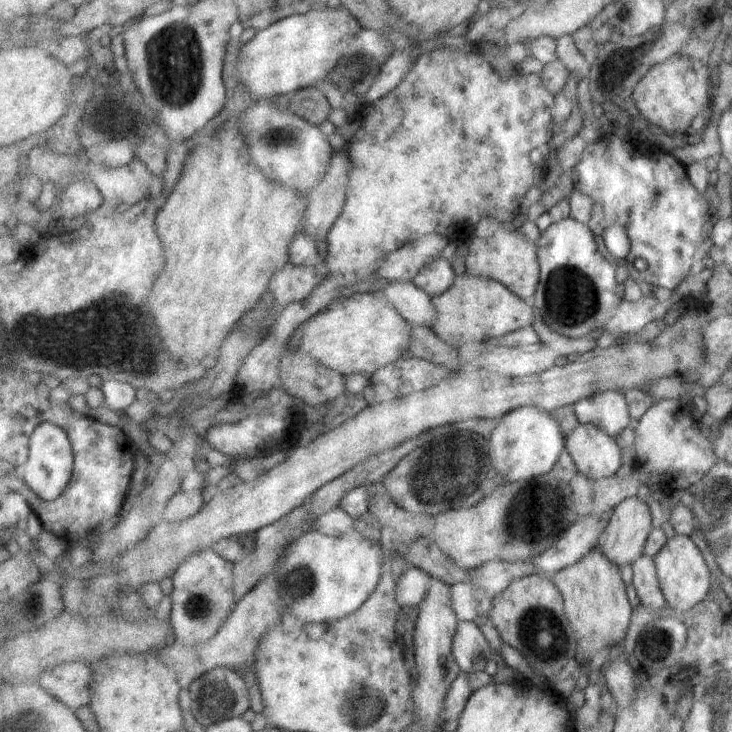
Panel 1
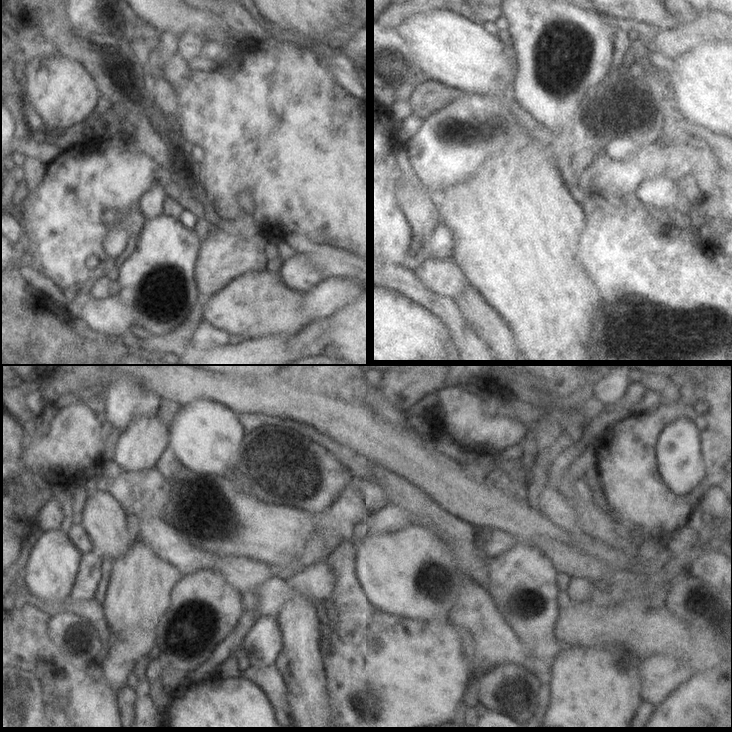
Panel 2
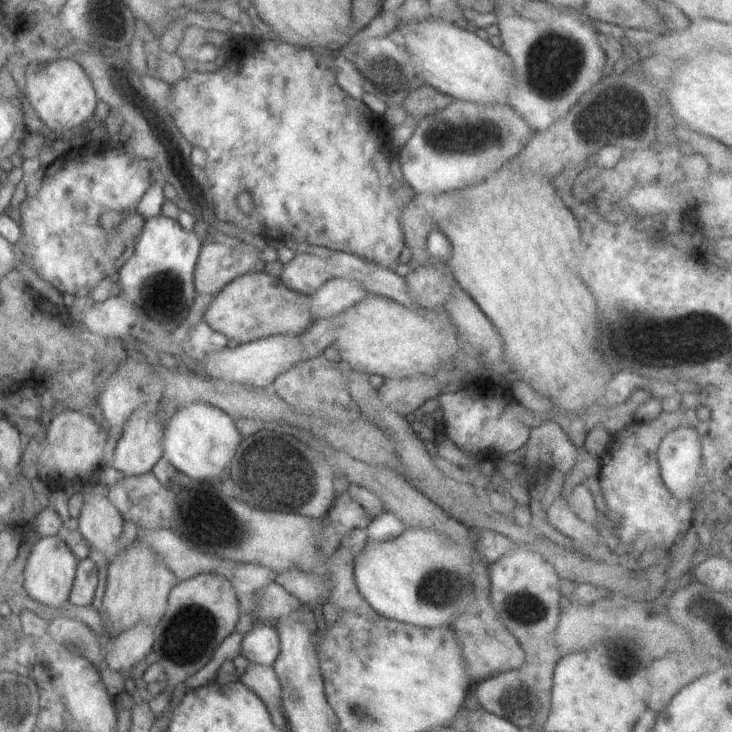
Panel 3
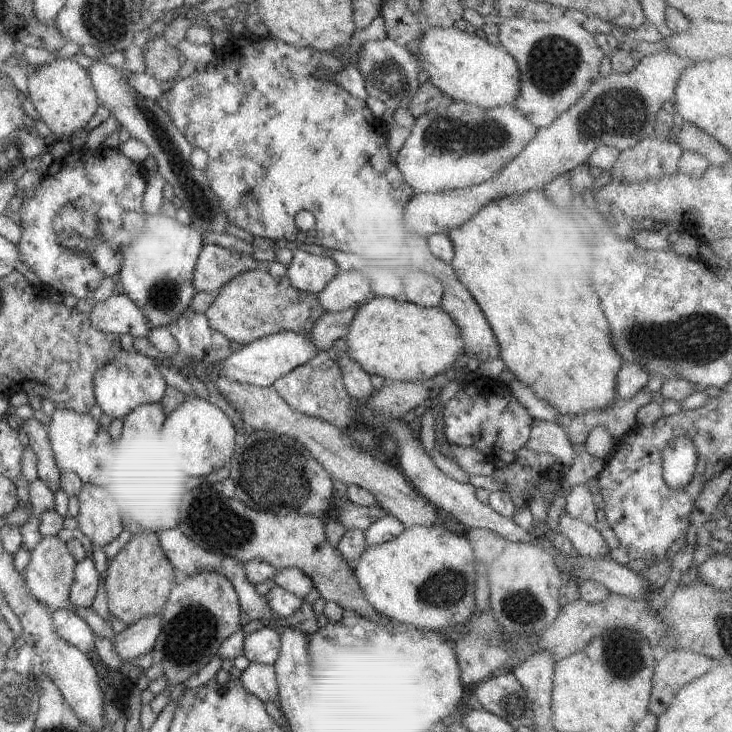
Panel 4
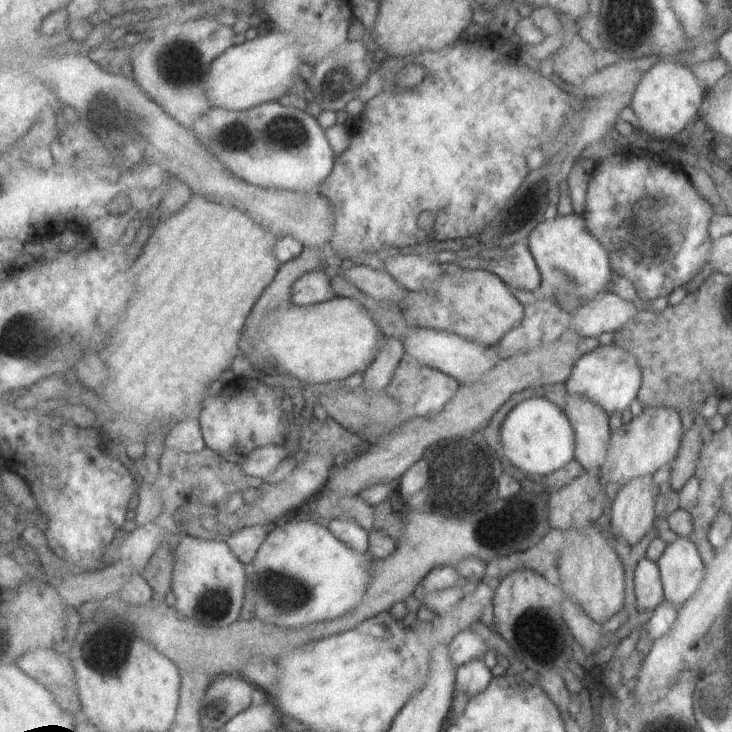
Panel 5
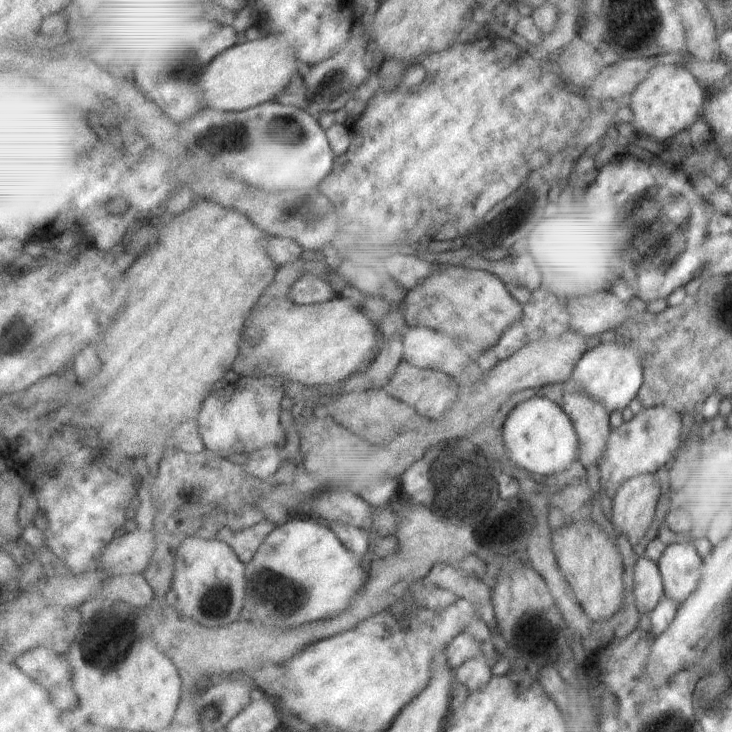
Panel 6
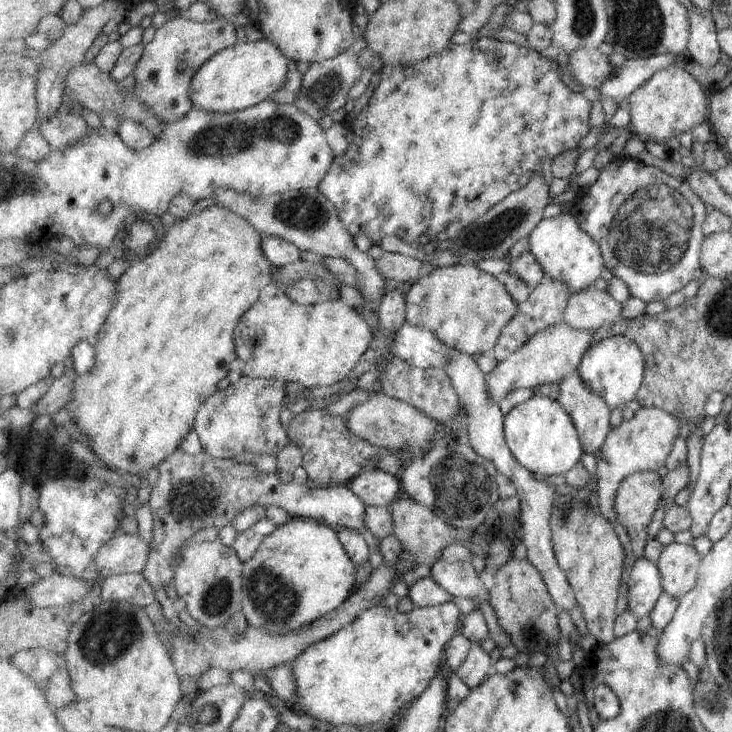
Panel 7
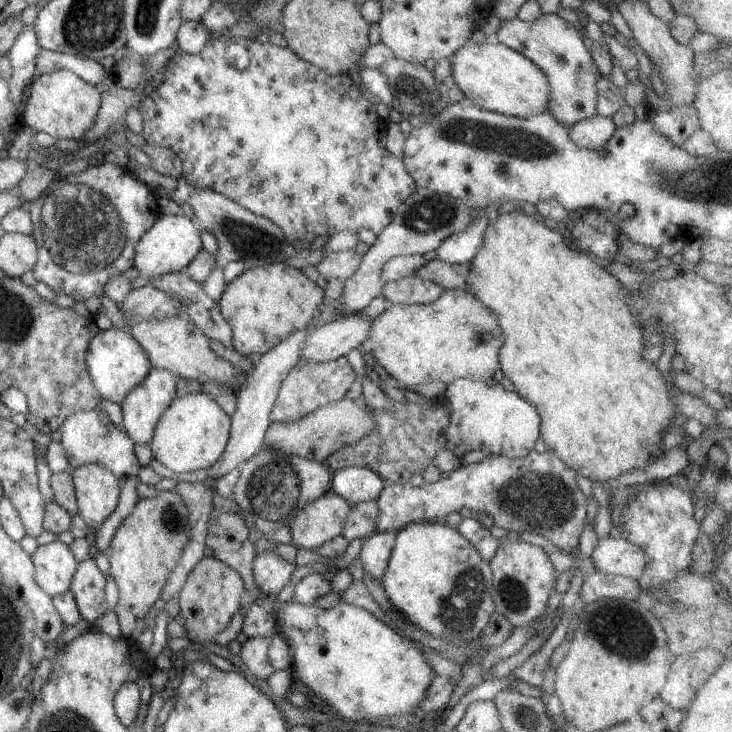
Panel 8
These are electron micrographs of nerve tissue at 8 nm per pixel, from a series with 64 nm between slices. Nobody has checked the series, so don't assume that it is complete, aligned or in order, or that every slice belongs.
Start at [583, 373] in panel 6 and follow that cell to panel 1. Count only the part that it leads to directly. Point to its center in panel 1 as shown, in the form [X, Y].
[608, 410]

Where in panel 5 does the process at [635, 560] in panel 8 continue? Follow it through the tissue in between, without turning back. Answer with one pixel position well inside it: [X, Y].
[138, 546]

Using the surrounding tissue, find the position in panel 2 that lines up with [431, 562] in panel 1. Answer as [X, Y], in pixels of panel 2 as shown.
[303, 557]

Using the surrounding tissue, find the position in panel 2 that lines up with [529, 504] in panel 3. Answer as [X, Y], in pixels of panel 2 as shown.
[527, 499]

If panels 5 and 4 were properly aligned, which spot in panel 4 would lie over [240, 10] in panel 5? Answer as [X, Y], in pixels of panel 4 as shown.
[491, 10]

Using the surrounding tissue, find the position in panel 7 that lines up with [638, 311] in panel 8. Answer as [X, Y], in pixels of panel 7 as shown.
[93, 311]

